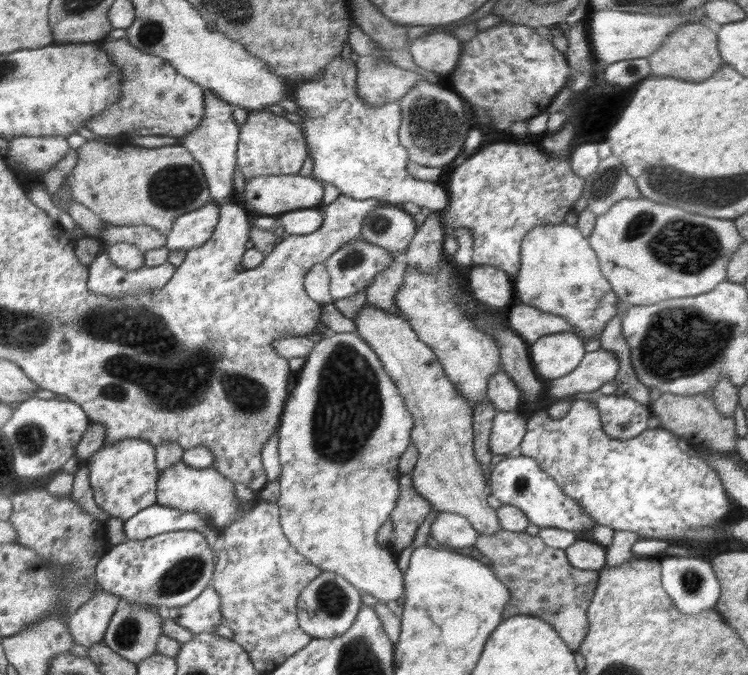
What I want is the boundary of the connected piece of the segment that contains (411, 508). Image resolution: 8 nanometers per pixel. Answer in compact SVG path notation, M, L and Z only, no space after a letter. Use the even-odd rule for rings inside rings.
M410 475L399 478L399 497L389 520L393 524L392 544L403 551L412 544L416 531L434 508L416 493Z

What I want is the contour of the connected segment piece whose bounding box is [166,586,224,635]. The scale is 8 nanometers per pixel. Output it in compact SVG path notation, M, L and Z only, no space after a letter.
M210 586L192 602L181 607L172 607L166 613L172 621L197 635L213 632L216 626L224 623L220 605L221 599L218 592Z

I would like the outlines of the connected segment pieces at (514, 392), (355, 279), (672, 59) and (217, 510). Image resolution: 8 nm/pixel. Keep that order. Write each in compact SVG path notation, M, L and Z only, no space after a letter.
M502 368L490 375L486 396L497 411L522 410L520 389Z
M361 236L348 241L334 255L323 261L330 277L330 295L334 300L340 300L358 292L366 292L366 288L374 282L374 276L378 276L378 272L384 272L394 262L395 256L397 254L390 250L367 243Z
M690 22L690 24L682 24L678 29L673 34L670 34L669 38L666 38L659 50L648 56L652 74L680 78L690 82L702 82L702 80L710 78L716 70L722 68L724 62L718 51L717 34L714 25Z
M181 459L176 465L159 472L157 479L156 503L178 507L185 512L201 512L219 533L231 524L231 518L241 518L241 503L235 500L234 482L224 478L214 468L191 468Z

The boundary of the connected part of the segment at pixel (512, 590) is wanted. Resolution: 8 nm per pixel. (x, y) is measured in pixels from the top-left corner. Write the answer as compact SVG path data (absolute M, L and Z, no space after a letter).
M503 530L486 536L478 534L474 544L490 558L490 568L509 591L502 620L516 616L537 616L551 624L571 651L579 646L590 630L587 608L594 597L599 571L582 570L570 565L565 549L550 548L539 537L526 532Z

